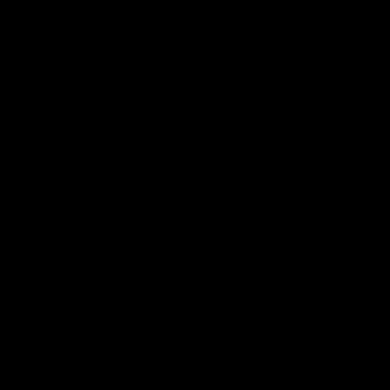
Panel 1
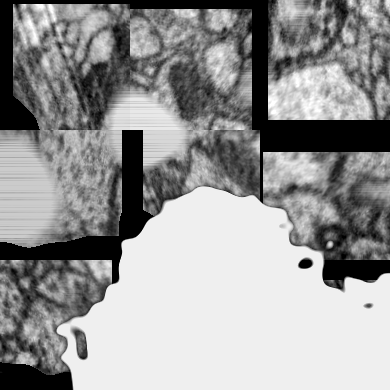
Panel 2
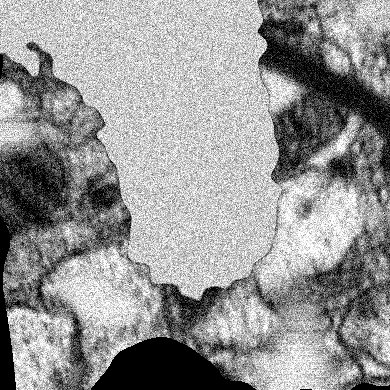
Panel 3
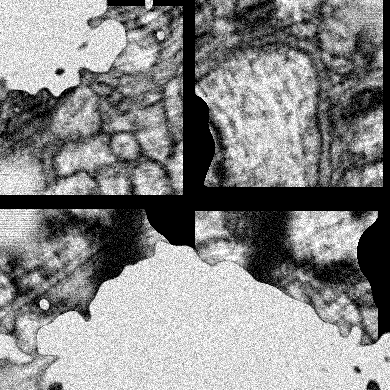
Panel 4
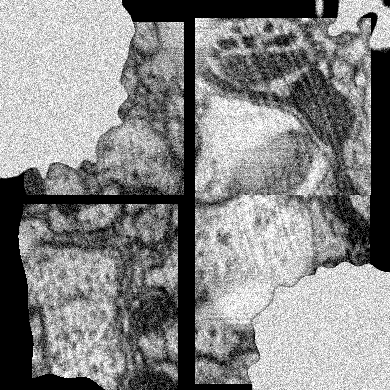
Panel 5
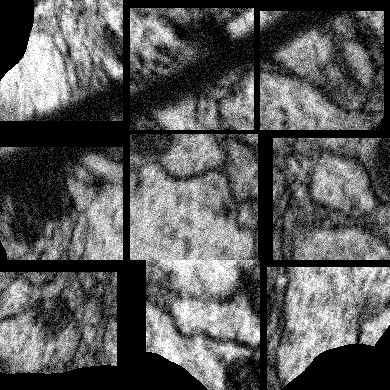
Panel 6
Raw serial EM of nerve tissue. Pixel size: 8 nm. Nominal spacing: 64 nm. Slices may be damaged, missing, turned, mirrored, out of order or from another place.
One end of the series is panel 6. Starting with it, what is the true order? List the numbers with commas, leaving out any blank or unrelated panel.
6, 5, 3, 2, 4

